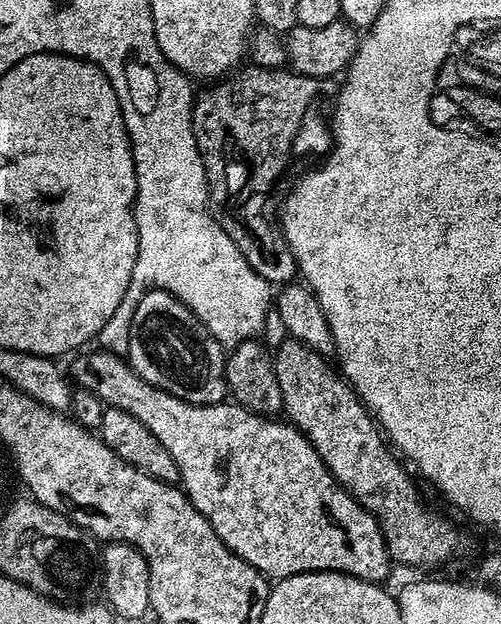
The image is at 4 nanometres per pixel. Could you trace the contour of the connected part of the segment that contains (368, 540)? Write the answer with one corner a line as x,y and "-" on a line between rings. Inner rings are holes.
95,348
92,354
82,354
80,353
78,355
80,358
71,366
76,380
79,381
76,383
82,389
96,394
102,400
104,407
113,410
124,410
125,412
129,412
129,416
137,416
137,420
141,420
141,424
145,424
145,428
149,428
149,432
153,432
153,436
157,436
157,440
161,440
161,444
165,444
165,449
169,451
169,456
173,456
173,460
177,460
179,482
187,497
190,498
192,504
205,516
205,520
209,520
209,524
213,528
215,535
237,557
245,560
253,568
260,570
263,575
271,580
288,578
294,574
308,574
314,570
335,570
338,574
352,574
354,578
360,578
366,582
374,582
376,584
386,583
387,573
393,569
393,566
391,556
387,553
387,545
383,539
383,532
379,527
379,521
356,500
350,491
340,486
339,481
329,472
329,468
325,468
321,456
317,456
313,444
296,426
292,426
290,421
282,420
283,422
275,422
279,420
271,416
254,414
252,410
246,410
244,406
240,406
231,400
214,402
208,406
198,406
192,402
181,400
177,396
173,396
153,384
149,384
131,367
126,357
111,354
102,348

